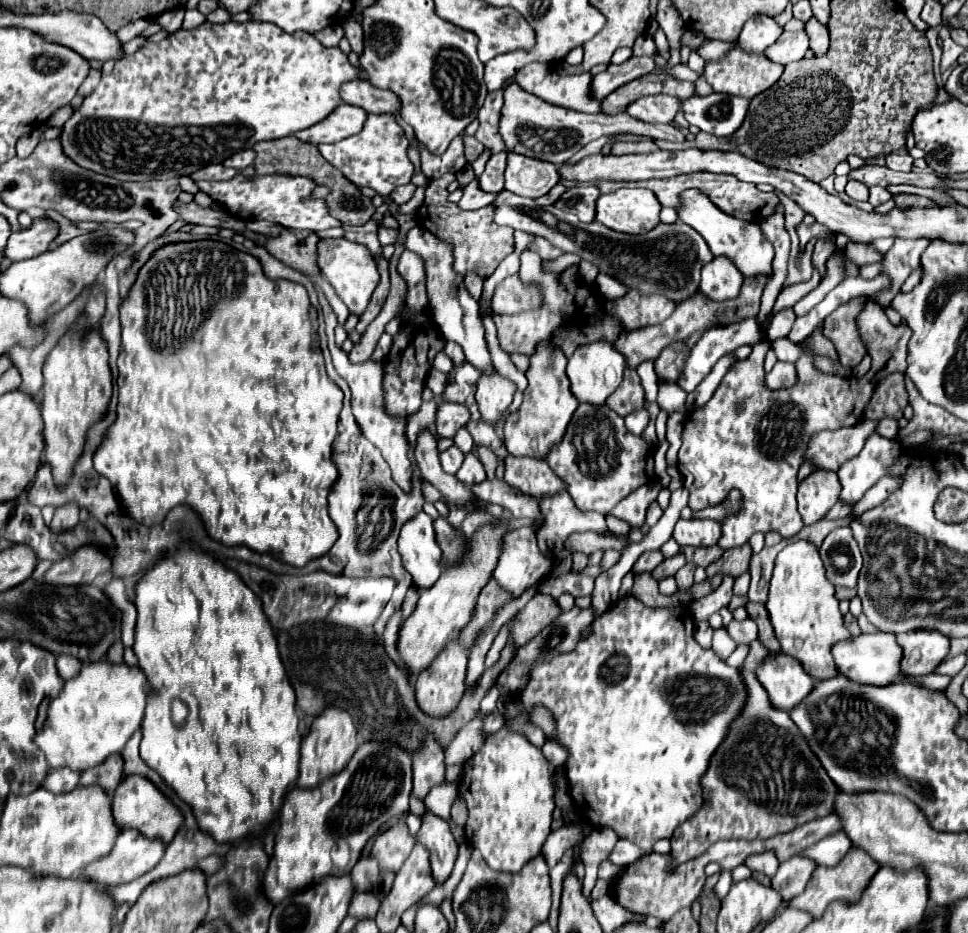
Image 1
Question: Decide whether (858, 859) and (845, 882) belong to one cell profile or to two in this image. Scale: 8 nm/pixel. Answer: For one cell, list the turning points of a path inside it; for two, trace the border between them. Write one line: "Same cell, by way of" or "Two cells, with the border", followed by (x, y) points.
Same cell, by way of (854, 871)

